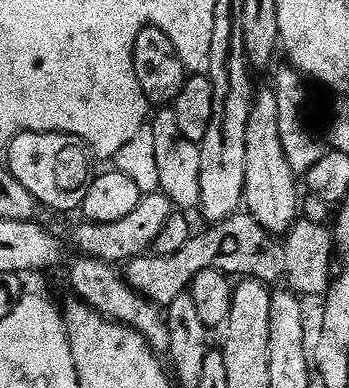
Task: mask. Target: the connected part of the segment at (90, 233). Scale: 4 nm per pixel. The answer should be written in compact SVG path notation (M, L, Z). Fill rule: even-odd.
M159 191L142 196L140 203L124 219L115 221L91 221L82 223L78 229L78 245L87 257L95 257L108 265L121 266L127 261L149 254L156 243L156 235L164 231L164 223L172 216L172 202L165 193Z

